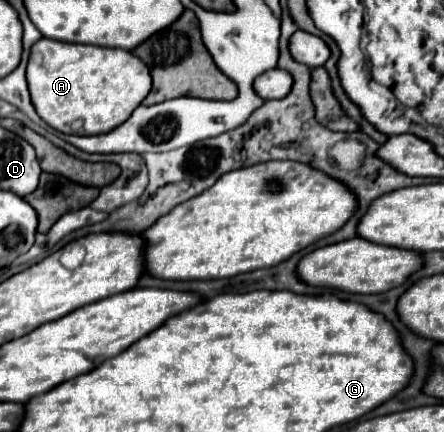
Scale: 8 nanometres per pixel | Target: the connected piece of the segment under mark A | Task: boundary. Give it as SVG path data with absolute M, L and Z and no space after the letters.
M42 37L32 45L28 69L28 89L32 95L32 103L36 113L54 129L70 135L98 135L108 133L114 127L122 125L132 111L146 99L152 87L150 69L134 57L130 51L124 49L108 49L108 47L94 47L94 45L78 45L78 43L62 43L54 39Z

